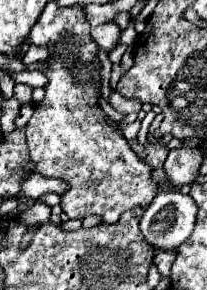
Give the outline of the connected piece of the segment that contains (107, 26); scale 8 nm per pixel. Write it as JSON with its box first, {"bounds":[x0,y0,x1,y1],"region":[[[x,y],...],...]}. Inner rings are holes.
{"bounds":[90,21,120,53],"region":[[[110,21],[110,23],[104,23],[104,25],[92,27],[90,35],[94,37],[94,41],[96,41],[98,47],[102,47],[102,49],[106,49],[110,53],[116,47],[118,39],[120,39],[120,29],[118,29],[116,23]]]}

